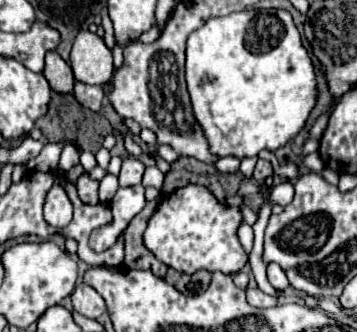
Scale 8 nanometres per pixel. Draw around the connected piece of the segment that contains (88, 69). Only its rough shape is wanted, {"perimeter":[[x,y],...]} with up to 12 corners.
{"perimeter":[[95,33],[71,49],[75,81],[105,85],[113,55]]}

